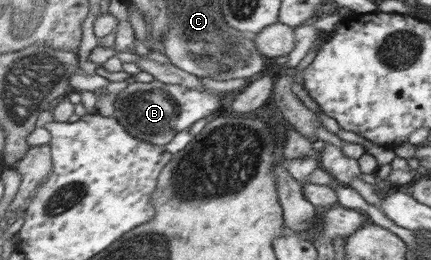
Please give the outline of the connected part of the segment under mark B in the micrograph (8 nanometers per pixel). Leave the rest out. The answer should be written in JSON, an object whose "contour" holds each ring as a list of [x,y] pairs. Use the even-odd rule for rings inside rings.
{"contour":[[[155,79],[147,83],[134,82],[117,94],[112,104],[115,112],[111,116],[119,120],[119,125],[127,124],[127,128],[131,128],[131,132],[135,132],[139,140],[164,143],[171,140],[170,136],[179,136],[179,132],[188,130],[196,120],[209,116],[219,108],[220,97],[214,91],[194,90]]]}

